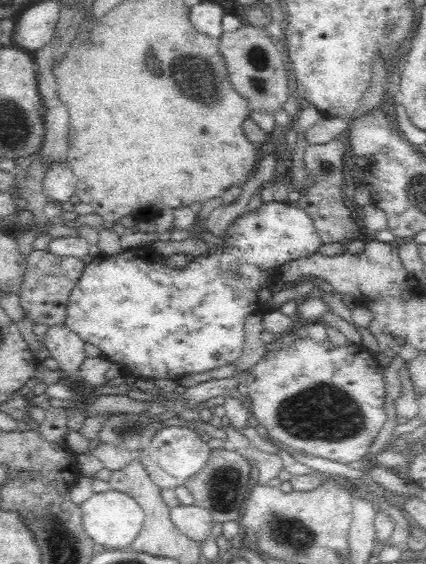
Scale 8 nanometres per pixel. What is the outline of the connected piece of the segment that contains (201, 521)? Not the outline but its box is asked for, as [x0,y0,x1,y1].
[170,505,214,543]

